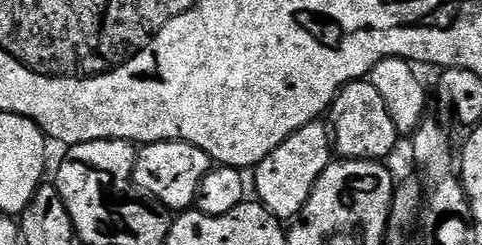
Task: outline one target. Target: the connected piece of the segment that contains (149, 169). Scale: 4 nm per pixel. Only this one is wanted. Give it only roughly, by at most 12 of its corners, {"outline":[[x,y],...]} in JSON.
{"outline":[[182,141],[137,149],[133,184],[170,211],[189,211],[210,168]]}

